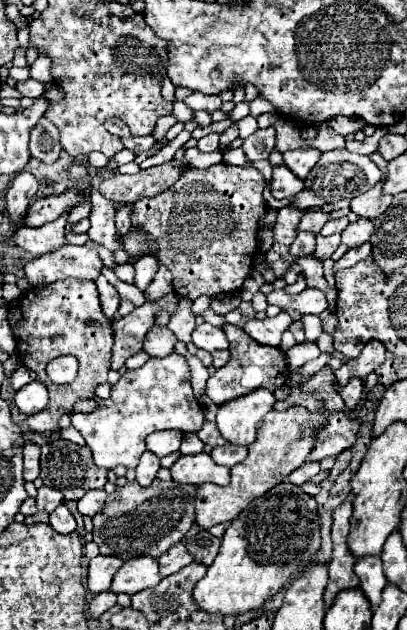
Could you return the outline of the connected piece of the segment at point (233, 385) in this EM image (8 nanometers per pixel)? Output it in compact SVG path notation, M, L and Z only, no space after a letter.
M224 324L222 326L228 342L230 342L230 360L226 366L218 368L206 384L206 396L216 404L222 406L228 400L240 398L256 388L268 388L270 392L274 392L278 386L288 382L288 362L286 362L286 354L280 348L272 348L272 346L264 346L258 344L256 340L248 338L240 326L234 324Z

